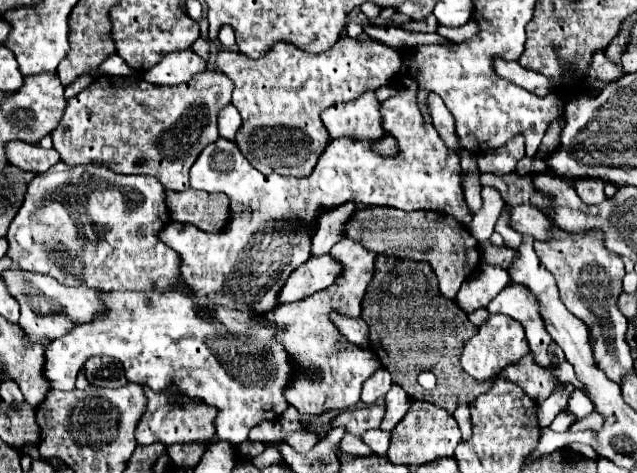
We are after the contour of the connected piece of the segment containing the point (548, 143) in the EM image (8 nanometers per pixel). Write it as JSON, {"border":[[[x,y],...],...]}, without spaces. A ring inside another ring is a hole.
{"border":[[[558,118],[558,120],[554,120],[554,122],[550,124],[550,128],[546,130],[546,136],[544,136],[542,144],[540,144],[538,158],[542,158],[546,152],[552,152],[552,150],[556,150],[556,148],[558,148],[558,144],[560,144],[560,130],[562,130],[562,126],[564,126],[564,120],[562,120],[562,118]]]}

